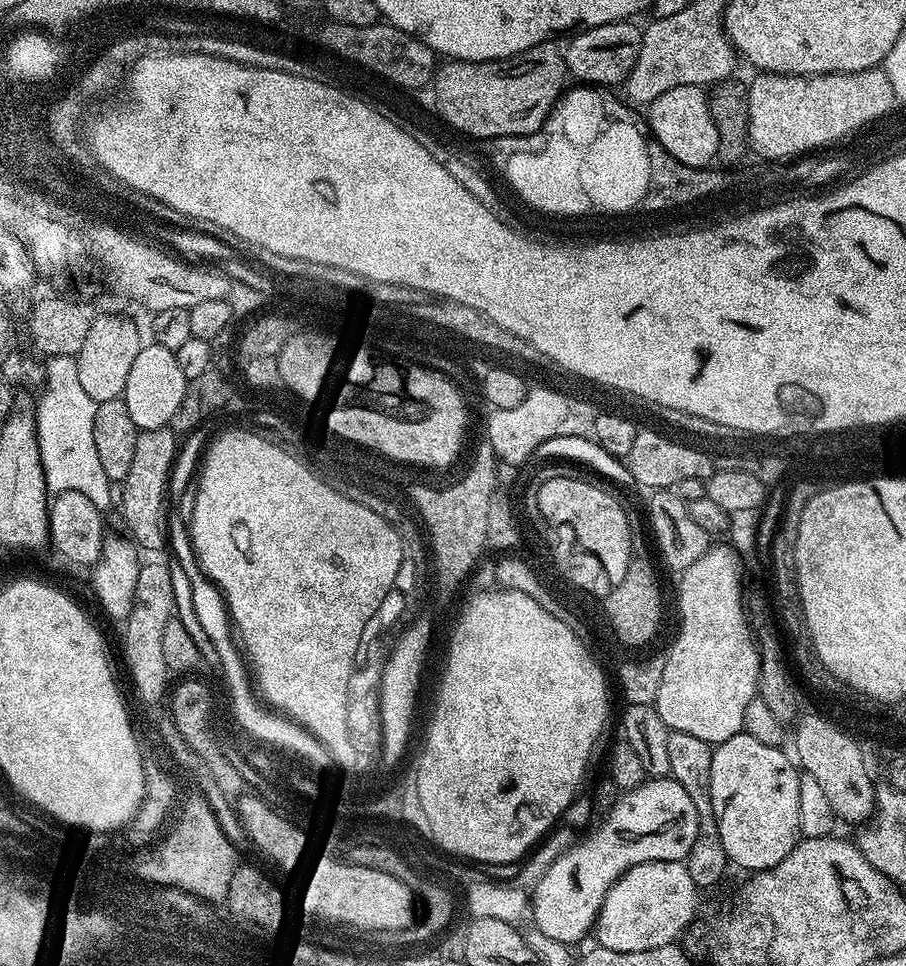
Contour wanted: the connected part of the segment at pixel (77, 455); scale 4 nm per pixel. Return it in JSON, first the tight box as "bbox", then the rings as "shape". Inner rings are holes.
{"bbox":[34,356,113,510],"shape":[[[50,356],[44,364],[44,393],[34,404],[36,433],[42,454],[44,477],[48,491],[81,491],[94,506],[107,510],[112,504],[113,485],[102,470],[97,447],[94,446],[94,418],[96,403],[78,382],[78,366],[74,356]]]}

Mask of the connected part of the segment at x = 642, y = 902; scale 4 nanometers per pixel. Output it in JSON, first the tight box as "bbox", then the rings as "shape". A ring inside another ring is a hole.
{"bbox":[594,860,698,950],"shape":[[[679,860],[670,862],[646,862],[630,869],[620,876],[620,881],[608,891],[600,915],[594,925],[595,943],[606,950],[654,950],[667,944],[677,943],[688,923],[696,916],[696,895],[698,889],[694,878],[690,878],[687,863]]]}

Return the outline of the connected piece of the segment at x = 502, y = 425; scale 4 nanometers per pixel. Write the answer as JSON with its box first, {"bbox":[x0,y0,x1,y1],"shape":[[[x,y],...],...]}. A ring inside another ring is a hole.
{"bbox":[485,387,570,468],"shape":[[[531,387],[518,406],[507,410],[491,409],[486,420],[485,439],[492,446],[497,459],[506,466],[516,468],[519,464],[527,463],[533,452],[540,444],[554,437],[570,433],[570,414],[566,412],[567,393],[550,388]],[[566,418],[566,424],[564,424]],[[528,448],[528,452],[524,452]]]}

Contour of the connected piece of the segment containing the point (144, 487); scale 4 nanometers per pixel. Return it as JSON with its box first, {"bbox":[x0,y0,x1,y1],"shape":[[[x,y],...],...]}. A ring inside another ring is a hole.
{"bbox":[122,427,178,553],"shape":[[[170,427],[167,428],[145,428],[139,433],[134,458],[131,459],[129,473],[122,481],[124,487],[124,524],[128,527],[127,535],[145,553],[165,551],[169,543],[168,517],[170,515],[169,505],[164,505],[164,499],[168,496],[168,475],[172,472],[172,463],[176,460],[176,441],[178,436]]]}

